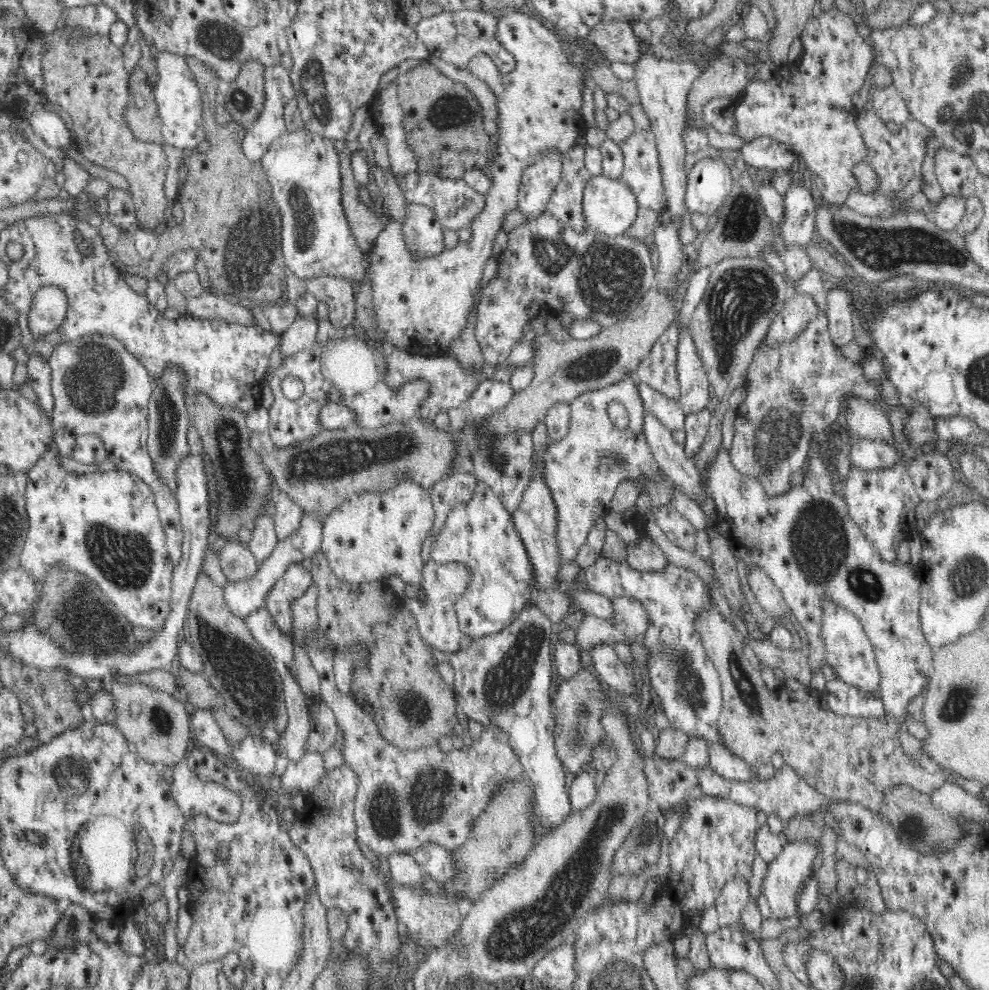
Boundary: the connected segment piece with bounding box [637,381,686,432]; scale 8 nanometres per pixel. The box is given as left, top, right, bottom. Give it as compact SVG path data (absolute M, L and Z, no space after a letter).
M637 381L638 393L644 400L644 407L654 414L671 432L684 428L685 414L681 409L679 399L667 398L641 381Z

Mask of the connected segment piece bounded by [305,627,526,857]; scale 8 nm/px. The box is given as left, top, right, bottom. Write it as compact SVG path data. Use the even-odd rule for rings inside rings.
M320 627L305 646L319 674L319 695L333 711L343 733L345 763L359 777L359 790L354 798L357 840L376 856L413 853L428 843L456 851L468 840L474 820L503 788L505 780L514 783L525 778L524 767L510 747L507 735L492 724L484 726L480 740L471 749L444 752L432 745L401 750L389 744L379 734L377 721L353 697L338 690L333 659L327 650L334 648Z

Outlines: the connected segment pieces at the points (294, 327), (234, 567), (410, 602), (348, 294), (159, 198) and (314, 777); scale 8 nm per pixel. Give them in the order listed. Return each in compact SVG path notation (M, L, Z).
M298 317L279 335L283 357L303 353L312 347L318 330L318 322L312 318Z
M226 541L219 550L219 564L229 584L252 578L259 569L249 547L239 541Z
M428 560L424 563L422 569L422 580L421 588L423 588L423 600L422 603L420 599L414 598L403 598L405 607L413 614L415 621L417 622L417 629L424 639L424 642L431 648L436 650L442 650L442 652L456 652L460 650L460 637L463 636L462 631L459 627L458 617L456 616L456 606L457 600L465 594L465 590L468 588L471 582L471 574L467 566L464 564L450 562L450 563L439 563L435 560Z
M323 275L304 281L306 292L328 305L329 320L340 334L353 329L356 299L352 285L343 277Z
M60 30L42 34L46 50L41 58L41 71L44 83L46 108L58 113L58 116L72 120L72 132L75 136L75 147L90 162L102 168L113 170L124 175L129 182L129 195L135 206L137 227L159 231L166 222L170 203L164 193L164 180L168 170L168 159L160 144L139 141L130 130L124 112L129 102L129 74L122 61L123 48L113 44L108 33L86 35L78 42L69 44Z
M308 752L300 761L290 761L286 772L281 776L278 795L313 791L325 774L323 754Z

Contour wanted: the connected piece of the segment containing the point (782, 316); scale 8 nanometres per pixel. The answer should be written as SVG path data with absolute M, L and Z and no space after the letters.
M796 295L788 304L782 306L782 312L778 312L778 316L774 316L762 341L790 342L800 336L808 322L819 313L810 295Z

